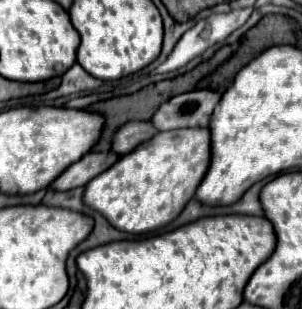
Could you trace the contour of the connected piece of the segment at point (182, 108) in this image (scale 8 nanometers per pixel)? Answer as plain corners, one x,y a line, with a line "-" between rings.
209,89
175,95
153,113
151,123
157,131
207,127
207,121
211,119
217,101
219,101
219,93

